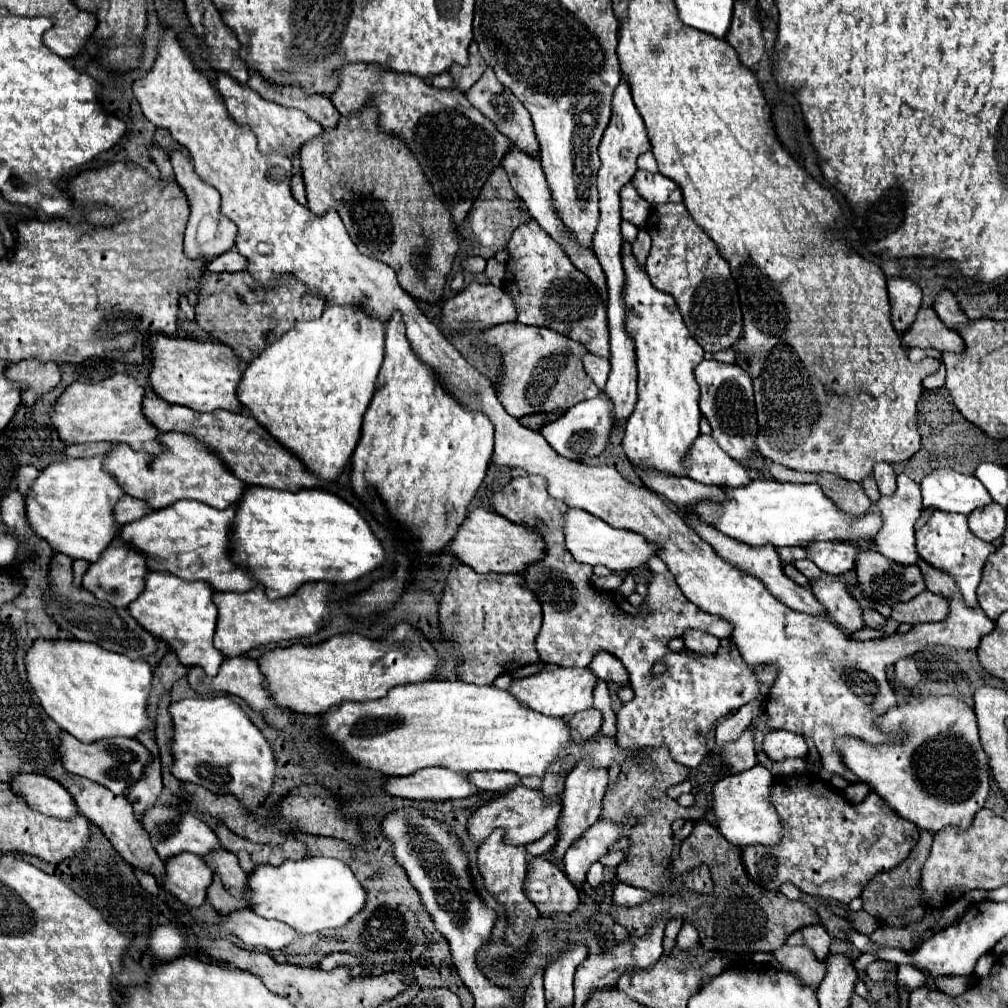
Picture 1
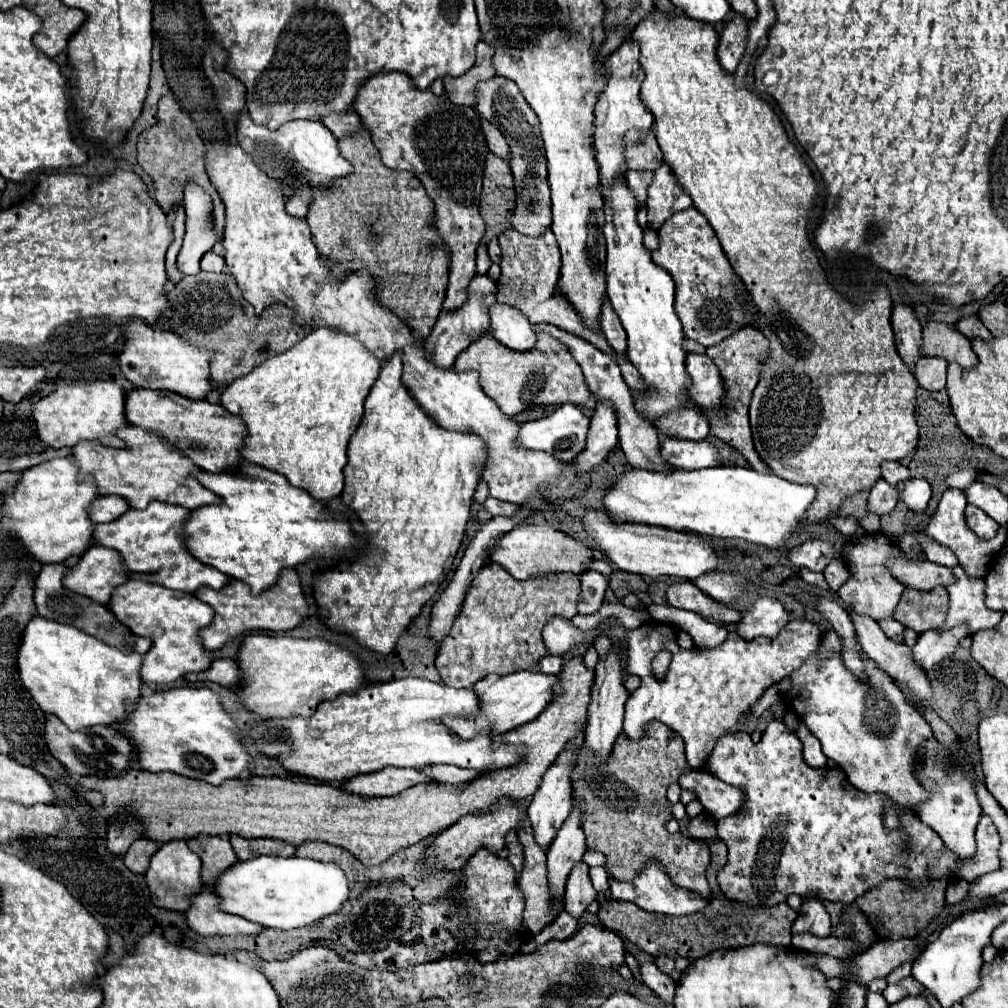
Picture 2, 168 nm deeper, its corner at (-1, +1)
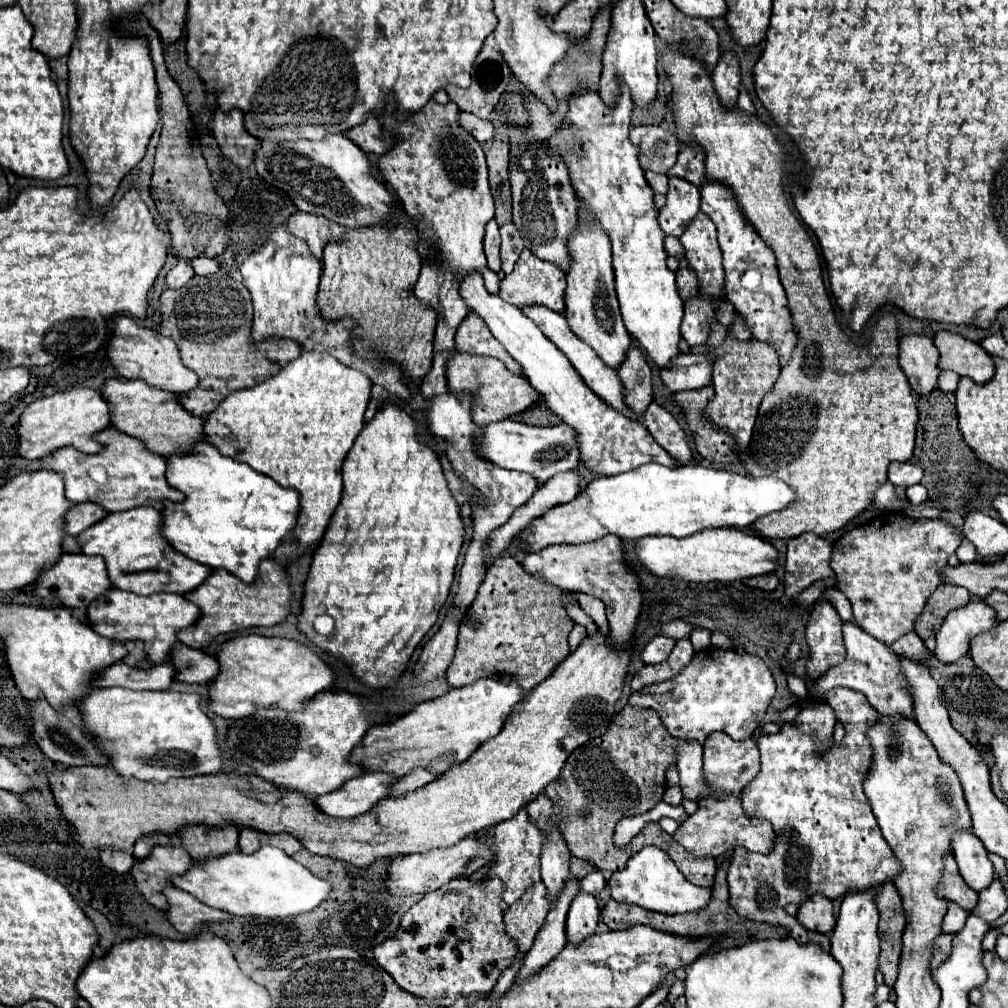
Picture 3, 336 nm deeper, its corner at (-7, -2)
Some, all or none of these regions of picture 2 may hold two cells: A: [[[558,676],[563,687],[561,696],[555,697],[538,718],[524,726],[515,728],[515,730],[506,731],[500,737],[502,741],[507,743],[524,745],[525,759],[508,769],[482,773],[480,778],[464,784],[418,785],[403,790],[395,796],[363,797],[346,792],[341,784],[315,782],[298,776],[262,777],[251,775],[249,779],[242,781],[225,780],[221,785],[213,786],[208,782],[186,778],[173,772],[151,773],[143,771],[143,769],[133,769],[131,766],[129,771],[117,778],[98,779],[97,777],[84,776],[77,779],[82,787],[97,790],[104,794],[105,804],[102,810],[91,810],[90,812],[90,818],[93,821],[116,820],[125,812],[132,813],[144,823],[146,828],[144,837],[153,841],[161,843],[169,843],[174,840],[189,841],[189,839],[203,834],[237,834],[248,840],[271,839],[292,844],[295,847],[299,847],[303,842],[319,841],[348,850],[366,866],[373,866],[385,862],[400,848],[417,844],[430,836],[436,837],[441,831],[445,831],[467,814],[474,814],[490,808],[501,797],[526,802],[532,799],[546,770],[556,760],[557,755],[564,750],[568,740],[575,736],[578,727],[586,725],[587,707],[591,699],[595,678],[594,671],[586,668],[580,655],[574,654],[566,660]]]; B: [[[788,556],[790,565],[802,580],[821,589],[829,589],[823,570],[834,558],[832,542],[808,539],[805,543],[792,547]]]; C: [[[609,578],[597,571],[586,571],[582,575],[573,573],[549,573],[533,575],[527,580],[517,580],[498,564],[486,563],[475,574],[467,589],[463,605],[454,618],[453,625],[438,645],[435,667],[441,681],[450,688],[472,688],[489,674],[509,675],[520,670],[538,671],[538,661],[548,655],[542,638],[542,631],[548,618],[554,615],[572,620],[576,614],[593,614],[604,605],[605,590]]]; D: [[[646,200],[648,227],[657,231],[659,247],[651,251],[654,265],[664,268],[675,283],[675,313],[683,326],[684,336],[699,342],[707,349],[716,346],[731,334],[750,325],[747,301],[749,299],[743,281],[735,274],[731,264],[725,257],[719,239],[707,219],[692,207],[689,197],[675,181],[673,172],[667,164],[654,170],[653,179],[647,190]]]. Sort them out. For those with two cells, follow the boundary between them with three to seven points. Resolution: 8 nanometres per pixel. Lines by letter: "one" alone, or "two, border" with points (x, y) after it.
A: one
B: two, border (796, 570), (803, 566), (808, 567), (812, 571), (822, 573)
C: two, border (580, 575), (580, 595), (577, 602), (578, 612)
D: two, border (691, 207), (689, 206), (673, 213), (657, 230)

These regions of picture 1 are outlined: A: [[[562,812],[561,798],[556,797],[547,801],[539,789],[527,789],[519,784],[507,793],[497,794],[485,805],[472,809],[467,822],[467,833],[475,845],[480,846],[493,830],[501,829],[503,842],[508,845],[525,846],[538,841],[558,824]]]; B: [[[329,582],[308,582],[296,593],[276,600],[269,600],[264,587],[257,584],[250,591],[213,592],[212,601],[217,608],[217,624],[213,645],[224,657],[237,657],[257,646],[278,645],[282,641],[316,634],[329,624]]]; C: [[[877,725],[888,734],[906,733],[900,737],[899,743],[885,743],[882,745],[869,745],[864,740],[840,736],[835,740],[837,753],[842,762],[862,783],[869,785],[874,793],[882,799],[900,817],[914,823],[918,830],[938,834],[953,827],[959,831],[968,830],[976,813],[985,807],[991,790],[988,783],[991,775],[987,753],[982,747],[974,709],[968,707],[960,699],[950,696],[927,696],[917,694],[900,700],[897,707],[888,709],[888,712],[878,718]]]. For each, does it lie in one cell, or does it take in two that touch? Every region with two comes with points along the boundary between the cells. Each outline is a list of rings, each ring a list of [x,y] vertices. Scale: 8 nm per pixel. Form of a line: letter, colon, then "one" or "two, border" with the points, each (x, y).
A: one
B: one
C: one

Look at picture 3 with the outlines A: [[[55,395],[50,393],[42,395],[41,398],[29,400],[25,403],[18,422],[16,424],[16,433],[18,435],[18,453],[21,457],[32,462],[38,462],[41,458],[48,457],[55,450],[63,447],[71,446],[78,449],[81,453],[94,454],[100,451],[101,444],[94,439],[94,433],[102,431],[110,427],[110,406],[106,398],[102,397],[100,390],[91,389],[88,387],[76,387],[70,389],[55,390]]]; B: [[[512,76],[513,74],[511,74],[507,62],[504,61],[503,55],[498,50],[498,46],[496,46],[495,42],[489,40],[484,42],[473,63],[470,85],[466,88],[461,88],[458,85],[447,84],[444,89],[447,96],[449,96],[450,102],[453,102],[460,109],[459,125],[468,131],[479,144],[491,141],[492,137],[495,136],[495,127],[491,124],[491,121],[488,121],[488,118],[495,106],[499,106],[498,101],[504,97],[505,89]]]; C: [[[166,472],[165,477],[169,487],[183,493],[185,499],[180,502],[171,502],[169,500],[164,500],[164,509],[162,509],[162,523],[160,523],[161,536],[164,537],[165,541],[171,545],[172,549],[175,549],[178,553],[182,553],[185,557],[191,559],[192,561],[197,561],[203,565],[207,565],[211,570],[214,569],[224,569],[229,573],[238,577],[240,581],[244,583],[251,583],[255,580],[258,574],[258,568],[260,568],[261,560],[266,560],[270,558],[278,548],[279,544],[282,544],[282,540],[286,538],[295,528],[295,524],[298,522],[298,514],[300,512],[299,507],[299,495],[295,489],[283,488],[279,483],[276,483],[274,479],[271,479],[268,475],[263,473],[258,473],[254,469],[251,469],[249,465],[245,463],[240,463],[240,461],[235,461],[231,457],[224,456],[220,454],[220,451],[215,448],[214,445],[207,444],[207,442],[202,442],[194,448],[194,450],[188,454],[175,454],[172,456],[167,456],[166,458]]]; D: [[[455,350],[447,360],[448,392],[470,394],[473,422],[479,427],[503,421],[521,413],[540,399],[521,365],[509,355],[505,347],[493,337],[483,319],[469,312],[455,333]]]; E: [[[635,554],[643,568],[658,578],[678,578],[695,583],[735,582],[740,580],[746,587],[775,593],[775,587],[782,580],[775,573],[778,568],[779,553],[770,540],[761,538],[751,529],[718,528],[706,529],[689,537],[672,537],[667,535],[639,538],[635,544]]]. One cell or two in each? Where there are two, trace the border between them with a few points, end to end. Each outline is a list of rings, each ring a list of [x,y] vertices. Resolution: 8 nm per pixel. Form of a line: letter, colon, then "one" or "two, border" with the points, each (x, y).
A: one
B: two, border (460, 112), (472, 112), (476, 116), (487, 119)
C: one
D: two, border (455, 350), (475, 355), (493, 356), (513, 373), (525, 376)
E: two, border (774, 573), (750, 576), (741, 580)

